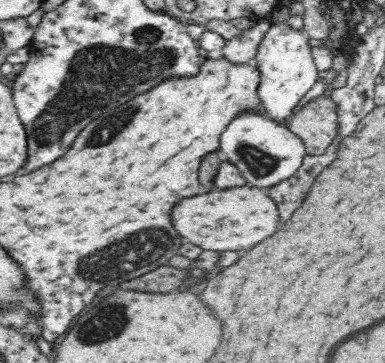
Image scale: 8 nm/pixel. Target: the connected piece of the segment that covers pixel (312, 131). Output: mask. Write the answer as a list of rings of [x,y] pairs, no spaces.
[[[323,95],[315,98],[294,114],[288,128],[303,141],[308,157],[321,155],[336,137],[337,114],[333,102]]]

